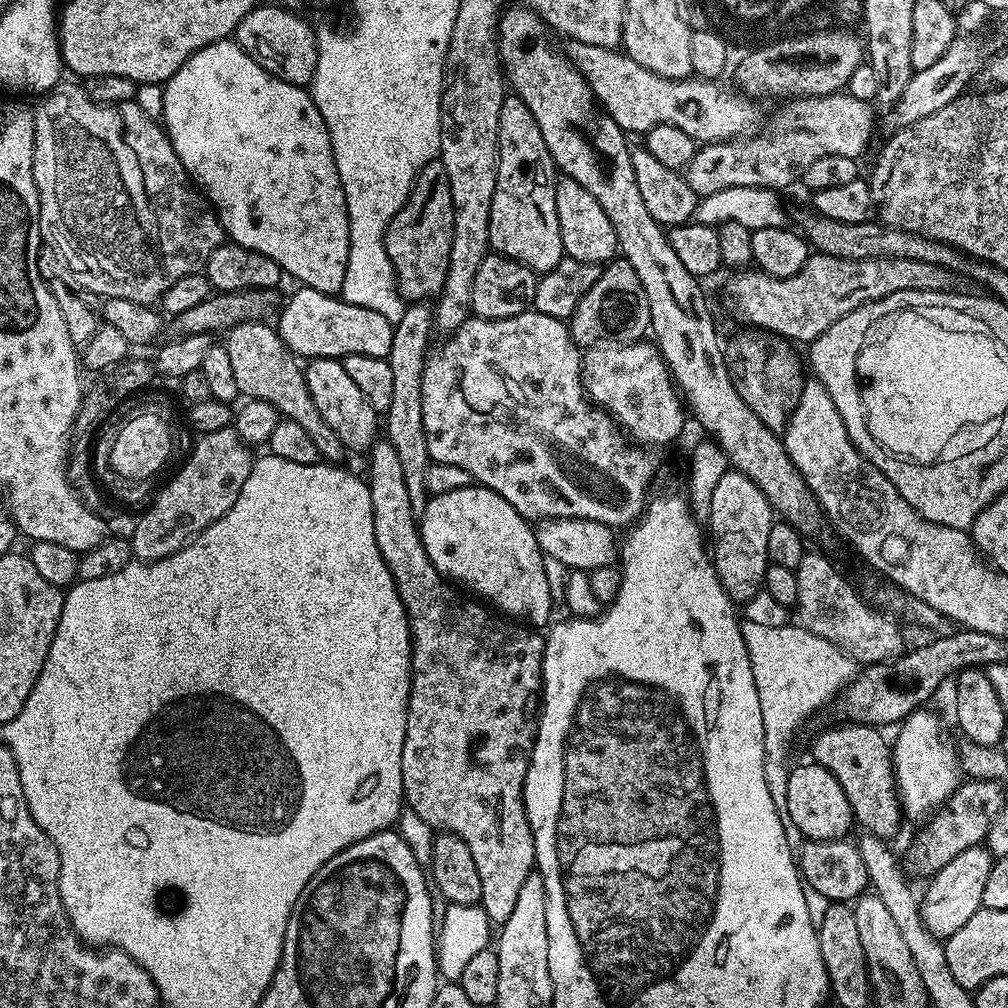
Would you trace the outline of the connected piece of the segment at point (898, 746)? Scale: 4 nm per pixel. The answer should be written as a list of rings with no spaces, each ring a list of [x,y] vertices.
[[[928,710],[909,714],[899,725],[896,744],[891,745],[892,764],[896,769],[898,794],[905,809],[920,812],[923,808],[935,809],[956,790],[958,783],[958,760],[940,737],[940,720]]]

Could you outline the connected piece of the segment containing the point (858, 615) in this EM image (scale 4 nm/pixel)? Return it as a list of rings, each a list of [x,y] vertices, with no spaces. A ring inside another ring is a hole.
[[[805,551],[802,562],[794,569],[798,578],[798,598],[796,599],[794,612],[800,615],[799,627],[810,630],[810,634],[818,634],[818,638],[826,638],[834,642],[842,651],[856,661],[857,665],[867,666],[869,664],[886,664],[896,659],[905,651],[904,636],[900,628],[888,616],[875,612],[862,597],[856,593],[856,588],[838,572],[834,565],[820,552]]]

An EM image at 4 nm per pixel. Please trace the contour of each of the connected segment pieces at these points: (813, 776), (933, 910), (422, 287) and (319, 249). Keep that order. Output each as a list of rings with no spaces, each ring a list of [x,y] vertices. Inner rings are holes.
[[[815,762],[800,764],[788,773],[786,786],[786,806],[790,818],[794,818],[794,826],[808,840],[843,840],[847,832],[854,828],[852,807],[842,790],[838,786],[838,778],[830,774],[822,765]]]
[[[987,847],[967,848],[927,881],[928,889],[924,896],[922,892],[920,913],[929,932],[941,938],[953,936],[981,908],[982,889],[986,887],[986,878],[990,878],[993,863],[994,857]]]
[[[439,159],[432,160],[427,166],[416,175],[414,186],[410,190],[410,194],[406,198],[406,202],[402,206],[402,210],[398,210],[398,214],[394,214],[394,218],[389,222],[388,229],[384,231],[384,245],[386,246],[386,254],[392,263],[392,269],[396,275],[396,288],[401,296],[408,302],[424,302],[431,298],[439,297],[440,291],[444,284],[448,281],[448,267],[450,266],[450,250],[452,249],[452,239],[454,238],[454,206],[452,205],[452,195],[450,194],[450,178],[446,174],[446,166],[441,164]]]
[[[235,39],[219,40],[207,44],[198,50],[183,64],[176,73],[163,85],[162,88],[162,127],[172,143],[172,148],[181,159],[188,179],[209,201],[220,217],[221,226],[224,227],[225,237],[231,243],[254,250],[258,254],[266,254],[266,258],[274,258],[278,266],[285,273],[288,272],[303,287],[313,288],[319,292],[329,294],[339,293],[342,282],[346,278],[348,265],[348,247],[350,246],[350,230],[348,229],[348,211],[344,188],[340,184],[338,166],[334,162],[334,150],[330,142],[330,134],[326,130],[326,122],[322,114],[318,114],[318,106],[314,106],[311,91],[305,90],[299,84],[288,84],[277,76],[272,76],[246,50],[242,50]]]

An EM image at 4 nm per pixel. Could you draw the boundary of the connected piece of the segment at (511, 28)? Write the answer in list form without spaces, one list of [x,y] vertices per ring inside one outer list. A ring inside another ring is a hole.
[[[527,6],[509,7],[498,20],[498,43],[500,45],[500,62],[502,71],[510,85],[511,91],[534,114],[534,122],[538,122],[538,130],[542,130],[542,142],[546,142],[546,150],[550,150],[552,161],[565,177],[578,182],[582,189],[594,194],[598,206],[606,210],[606,218],[610,218],[610,226],[614,226],[616,247],[619,255],[634,266],[634,274],[642,278],[642,290],[646,290],[646,302],[650,302],[651,335],[660,349],[668,366],[674,384],[682,393],[683,403],[687,411],[705,428],[707,435],[723,450],[729,465],[735,471],[746,474],[762,494],[770,502],[773,513],[783,523],[794,526],[800,535],[811,538],[822,524],[822,509],[816,496],[806,486],[802,474],[790,462],[790,454],[786,454],[784,441],[777,433],[772,432],[742,402],[734,382],[728,376],[728,362],[725,349],[719,344],[720,336],[716,333],[716,324],[712,321],[712,312],[708,309],[708,300],[700,289],[701,281],[682,266],[678,254],[674,254],[674,246],[670,246],[668,233],[654,218],[650,218],[650,210],[642,202],[642,194],[638,191],[638,182],[634,182],[634,166],[630,151],[629,137],[623,128],[618,127],[614,118],[610,118],[596,102],[595,94],[590,90],[586,78],[569,62],[567,55],[555,52],[544,37],[546,25],[537,12]]]

